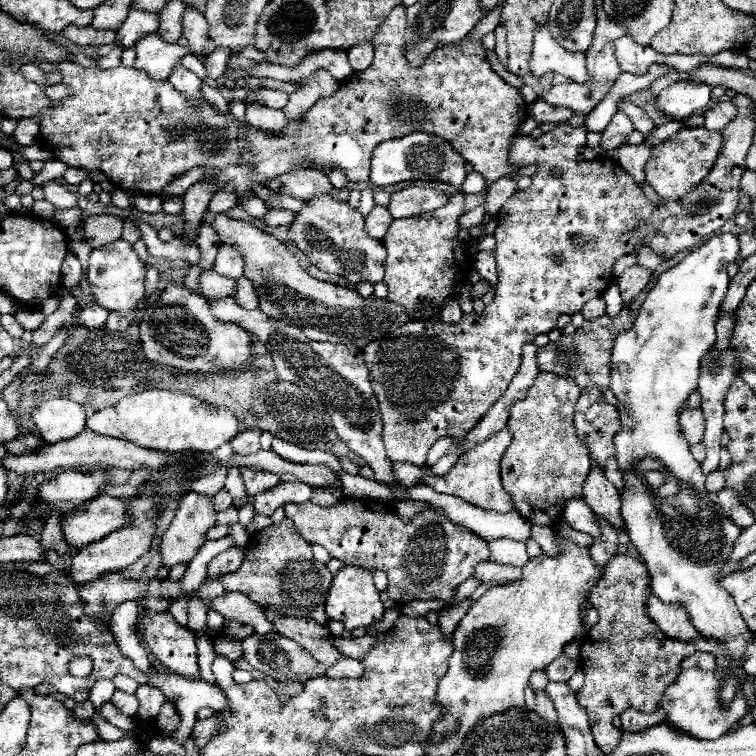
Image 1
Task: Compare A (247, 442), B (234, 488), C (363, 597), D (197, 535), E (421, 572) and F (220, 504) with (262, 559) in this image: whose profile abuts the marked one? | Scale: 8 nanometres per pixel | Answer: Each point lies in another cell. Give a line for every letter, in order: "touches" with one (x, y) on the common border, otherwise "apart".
A: apart
B: apart
C: touches (326, 599)
D: apart
E: touches (298, 531)
F: apart

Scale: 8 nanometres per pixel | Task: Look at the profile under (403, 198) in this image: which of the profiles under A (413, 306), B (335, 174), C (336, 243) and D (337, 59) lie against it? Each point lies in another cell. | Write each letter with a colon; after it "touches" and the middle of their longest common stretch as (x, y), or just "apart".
A: touches (424, 213)
B: apart
C: apart
D: apart

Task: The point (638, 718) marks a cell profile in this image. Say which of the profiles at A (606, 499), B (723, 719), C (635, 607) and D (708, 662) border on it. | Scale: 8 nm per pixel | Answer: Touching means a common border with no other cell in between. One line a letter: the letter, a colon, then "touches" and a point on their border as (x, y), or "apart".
A: apart
B: touches (664, 713)
C: touches (638, 710)
D: apart

